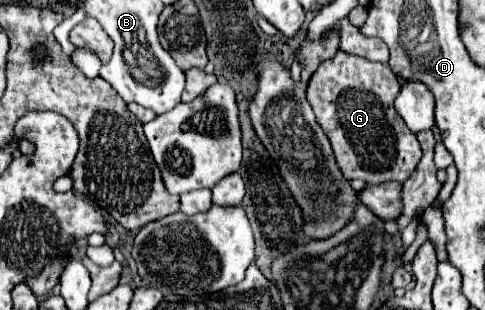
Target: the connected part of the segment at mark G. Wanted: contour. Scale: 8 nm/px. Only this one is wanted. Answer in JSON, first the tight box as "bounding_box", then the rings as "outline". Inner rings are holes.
{"bounding_box":[308,50,422,184],"outline":[[[342,50],[336,52],[334,58],[324,60],[318,70],[312,74],[308,82],[308,102],[314,108],[314,114],[322,126],[322,130],[328,134],[330,144],[334,148],[336,162],[344,174],[344,178],[354,180],[362,178],[368,184],[382,184],[382,182],[404,182],[410,178],[414,168],[418,166],[422,158],[420,144],[416,136],[404,126],[404,120],[398,116],[394,108],[394,100],[400,92],[400,84],[396,74],[390,70],[388,64],[380,62],[368,62],[368,58],[346,54]]]}

